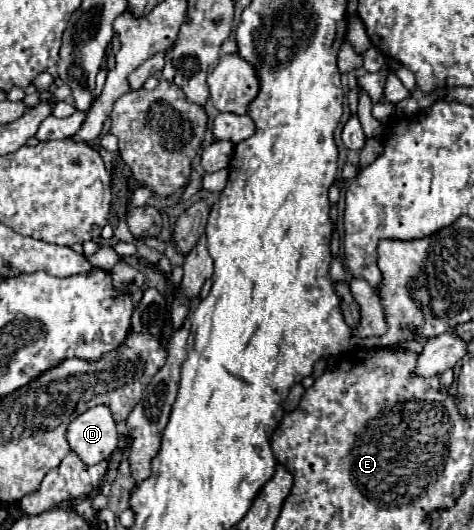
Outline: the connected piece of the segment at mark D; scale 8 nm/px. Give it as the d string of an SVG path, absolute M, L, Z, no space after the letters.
M97 405L81 413L69 425L67 441L87 465L97 465L99 461L109 459L119 445L119 433L109 407Z

